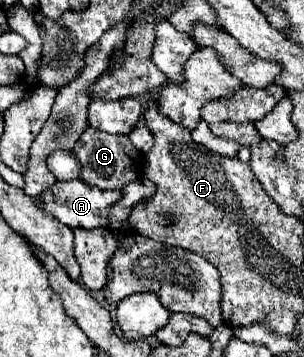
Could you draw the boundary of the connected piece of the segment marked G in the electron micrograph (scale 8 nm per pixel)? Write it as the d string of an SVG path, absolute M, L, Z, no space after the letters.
M89 126L77 140L73 154L81 162L81 178L91 182L91 186L99 186L101 190L121 190L125 180L137 180L141 176L143 154L129 142L129 136L111 136Z

